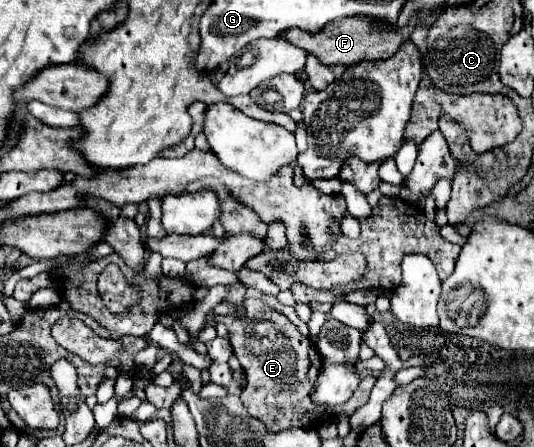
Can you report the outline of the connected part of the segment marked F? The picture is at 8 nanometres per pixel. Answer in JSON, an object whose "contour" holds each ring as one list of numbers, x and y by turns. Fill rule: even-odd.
{"contour":[[340,18,340,20,324,26,324,30,320,30,320,34,308,34,306,30,294,30,292,28,284,36,294,46,304,48,306,52,314,54,324,64,346,64,346,66,350,66,350,64,356,64,360,60,390,58,400,48,400,44,404,44,408,40,408,30,388,26,388,30,380,30,380,34,376,34,376,30,372,30,372,26,368,26,368,18]]}

